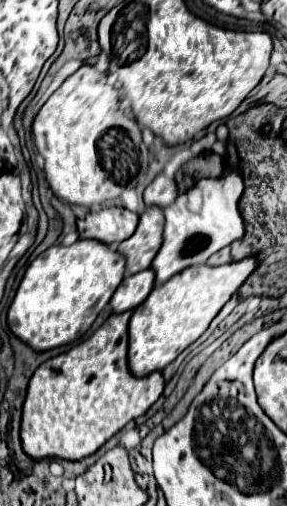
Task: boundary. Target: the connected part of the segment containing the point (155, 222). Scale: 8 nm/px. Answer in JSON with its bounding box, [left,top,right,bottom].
[118,208,164,274]

